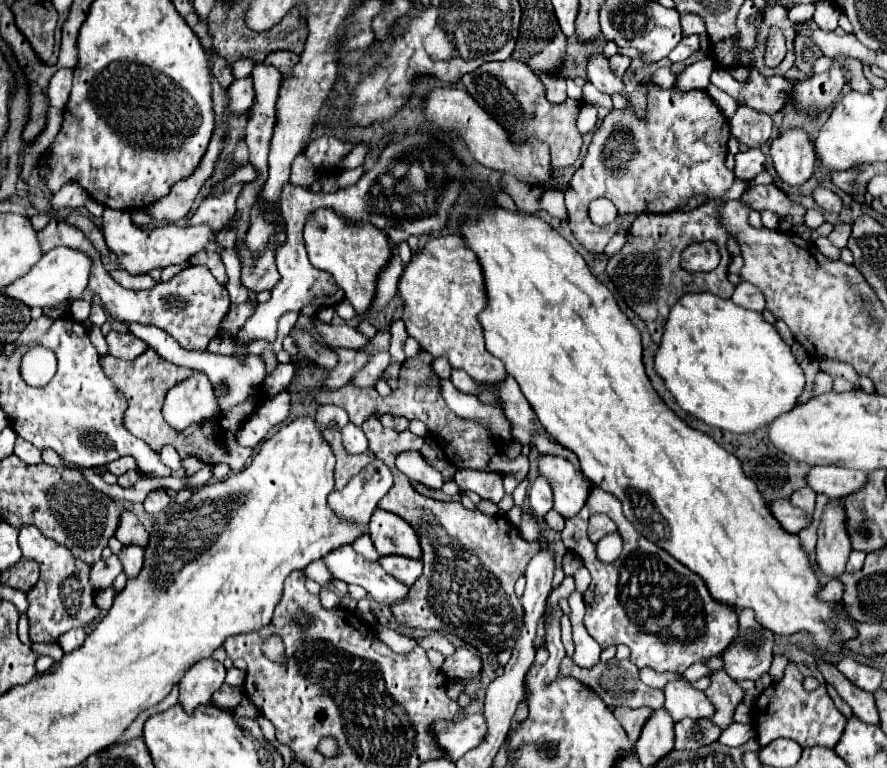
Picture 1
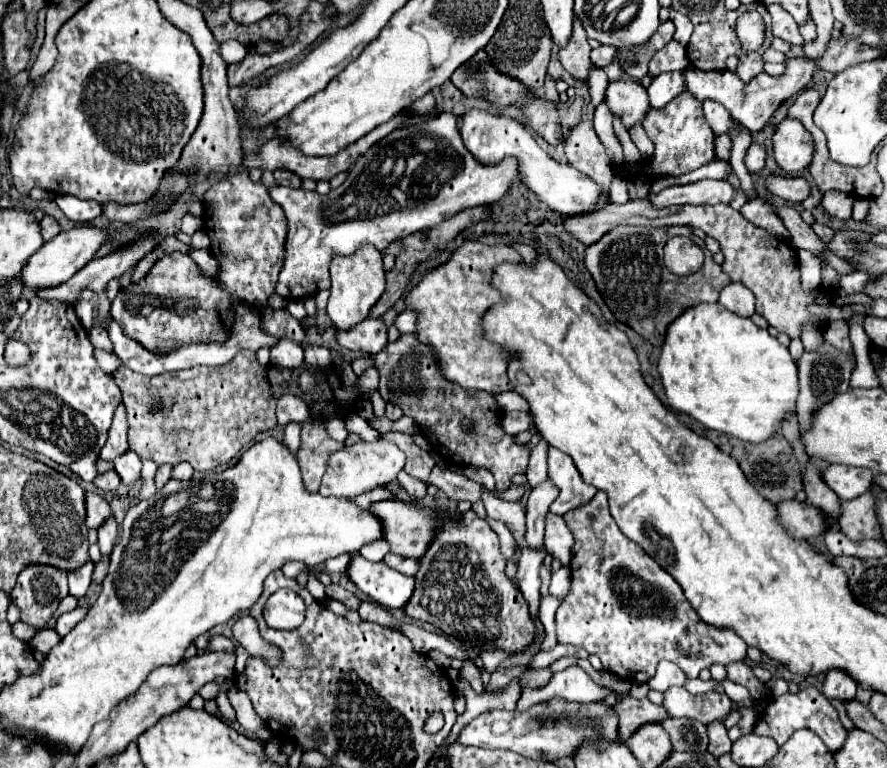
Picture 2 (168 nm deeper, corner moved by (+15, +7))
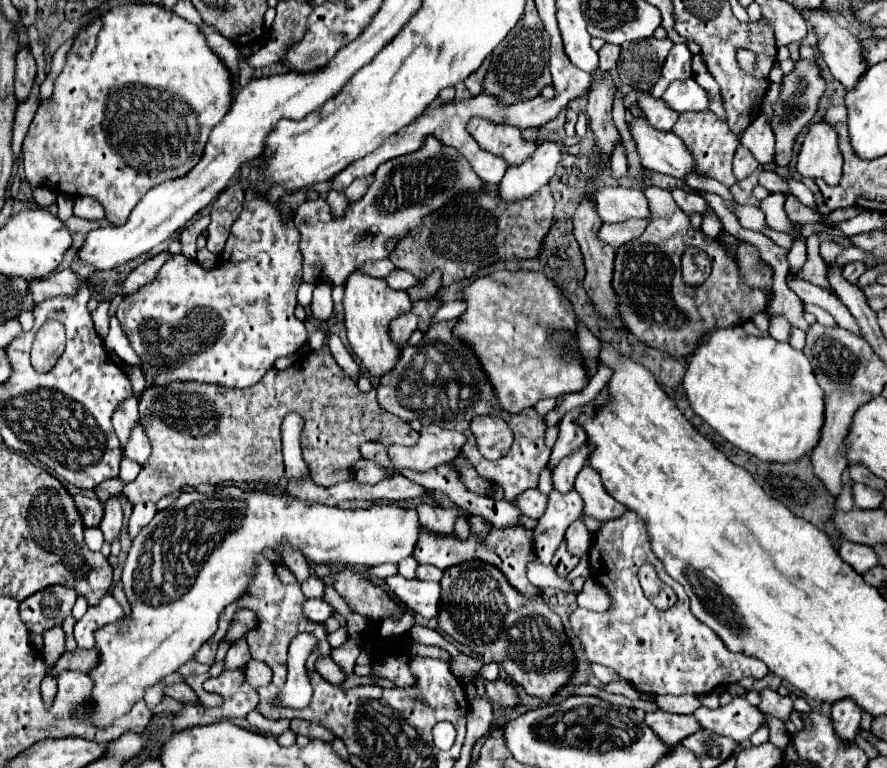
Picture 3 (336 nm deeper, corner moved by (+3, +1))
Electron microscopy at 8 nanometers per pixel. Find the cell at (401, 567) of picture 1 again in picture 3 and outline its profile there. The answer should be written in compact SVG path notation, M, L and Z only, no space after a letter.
M419 564L417 566L417 578L421 580L433 580L433 582L439 582L443 576L443 572L435 566L429 566L429 564Z

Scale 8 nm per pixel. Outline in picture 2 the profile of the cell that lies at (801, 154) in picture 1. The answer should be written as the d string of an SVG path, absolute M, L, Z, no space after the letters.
M785 118L773 134L773 154L785 172L799 172L813 160L813 136L793 118Z

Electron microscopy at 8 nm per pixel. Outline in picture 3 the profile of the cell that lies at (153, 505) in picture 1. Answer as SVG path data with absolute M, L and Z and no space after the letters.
M141 426L133 428L131 440L129 440L127 448L125 448L125 458L135 460L135 462L139 462L143 466L143 462L149 458L149 454L151 454L151 444L149 444L149 438L145 436L143 428Z

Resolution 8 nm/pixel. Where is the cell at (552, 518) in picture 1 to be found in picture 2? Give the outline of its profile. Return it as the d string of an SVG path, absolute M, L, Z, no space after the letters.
M553 512L547 514L547 522L545 522L545 548L555 558L559 558L563 566L569 566L571 548L573 548L573 534L567 528L563 516L557 516Z

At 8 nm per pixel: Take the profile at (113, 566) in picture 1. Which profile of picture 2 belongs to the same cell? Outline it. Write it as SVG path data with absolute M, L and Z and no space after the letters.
M87 562L87 566L81 566L69 574L69 594L75 598L83 598L89 582L91 582L91 572L93 572L93 562Z

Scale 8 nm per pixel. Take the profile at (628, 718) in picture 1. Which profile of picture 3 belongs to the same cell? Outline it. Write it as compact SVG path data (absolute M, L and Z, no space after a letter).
M655 710L655 712L647 712L645 714L645 722L649 724L649 728L653 728L653 732L665 740L665 744L679 744L683 738L687 738L689 734L697 732L701 726L695 720L695 716L681 716L681 714L671 714L671 712L663 712L663 710Z

